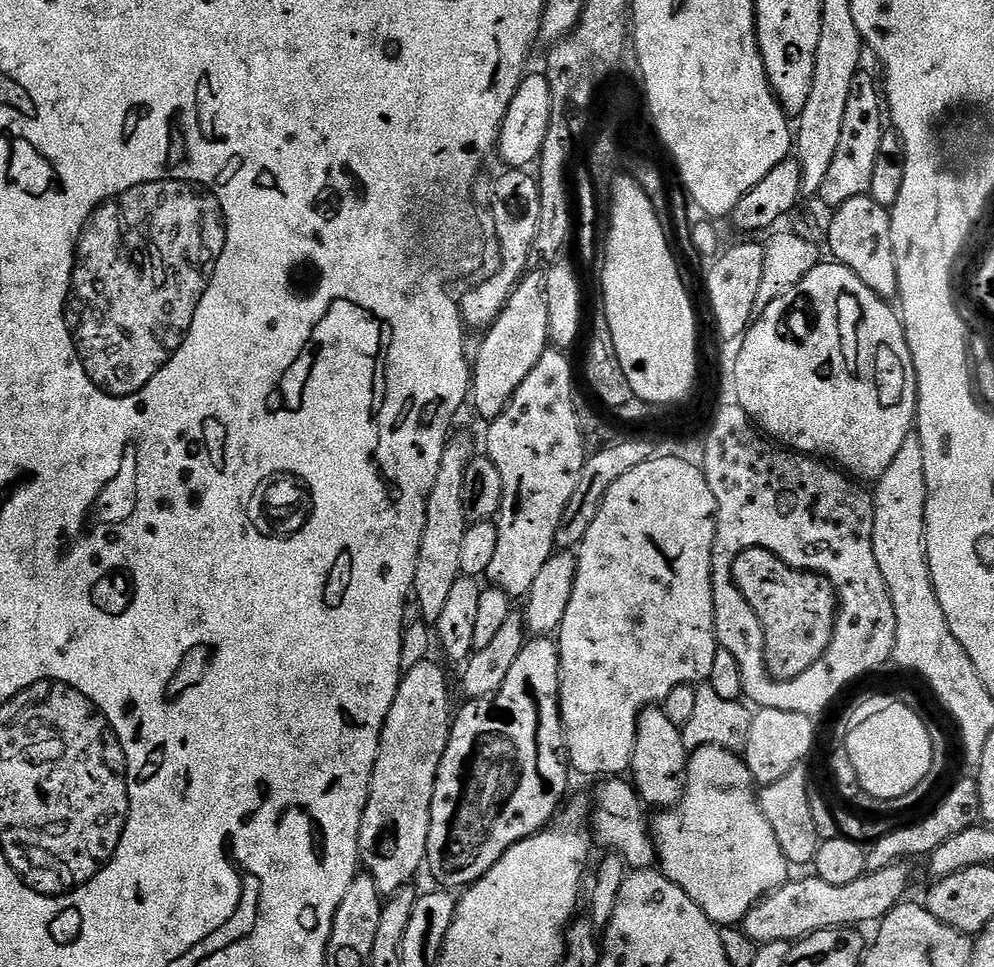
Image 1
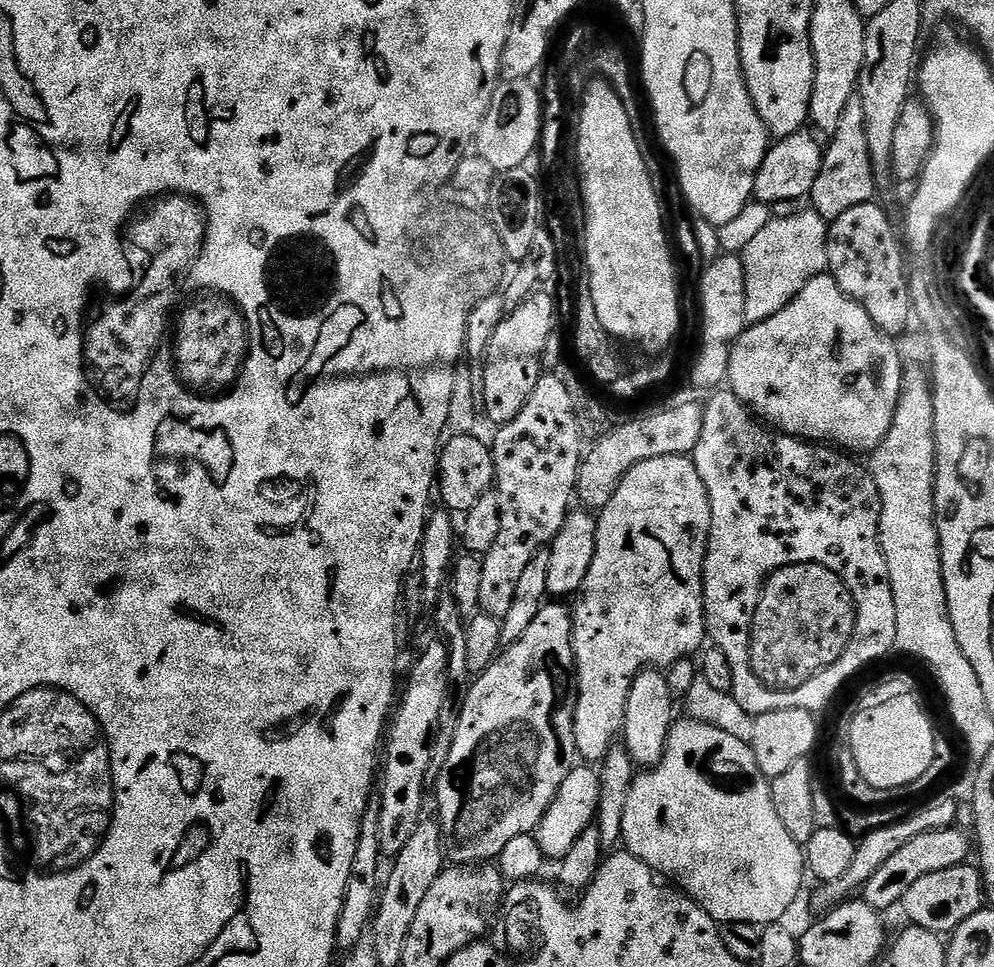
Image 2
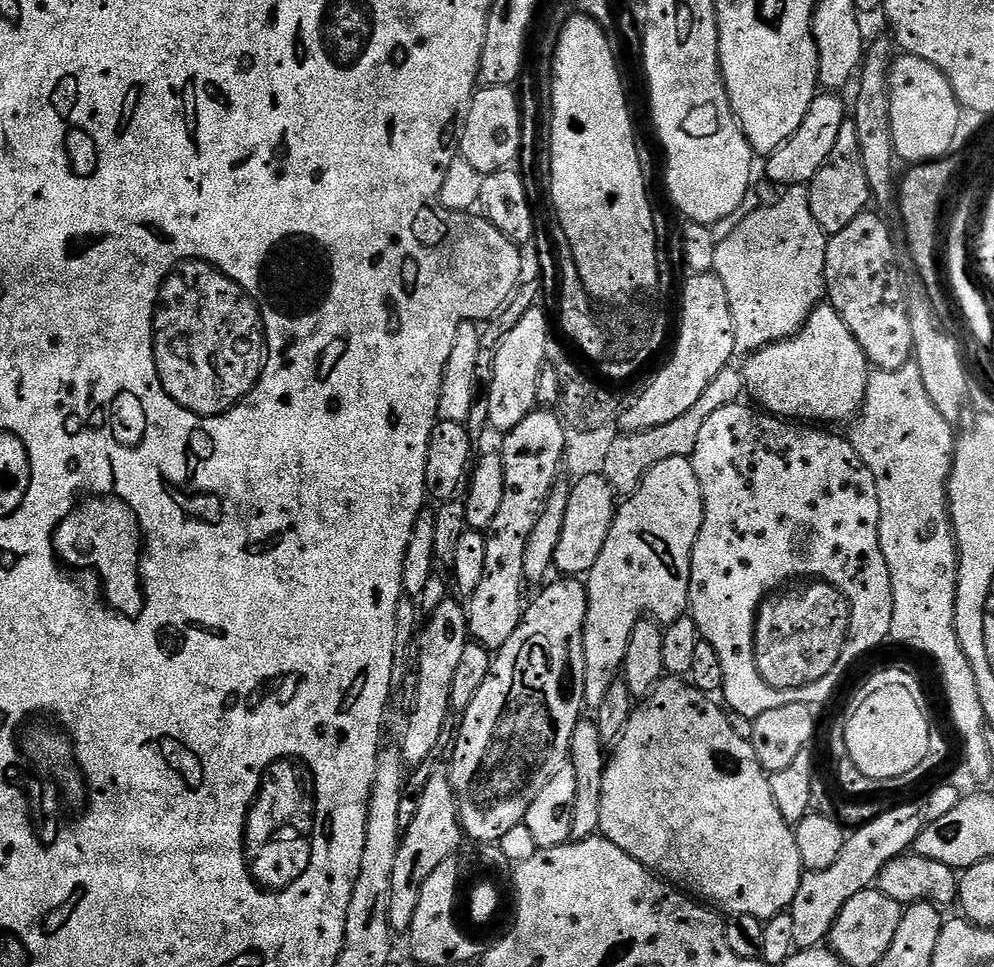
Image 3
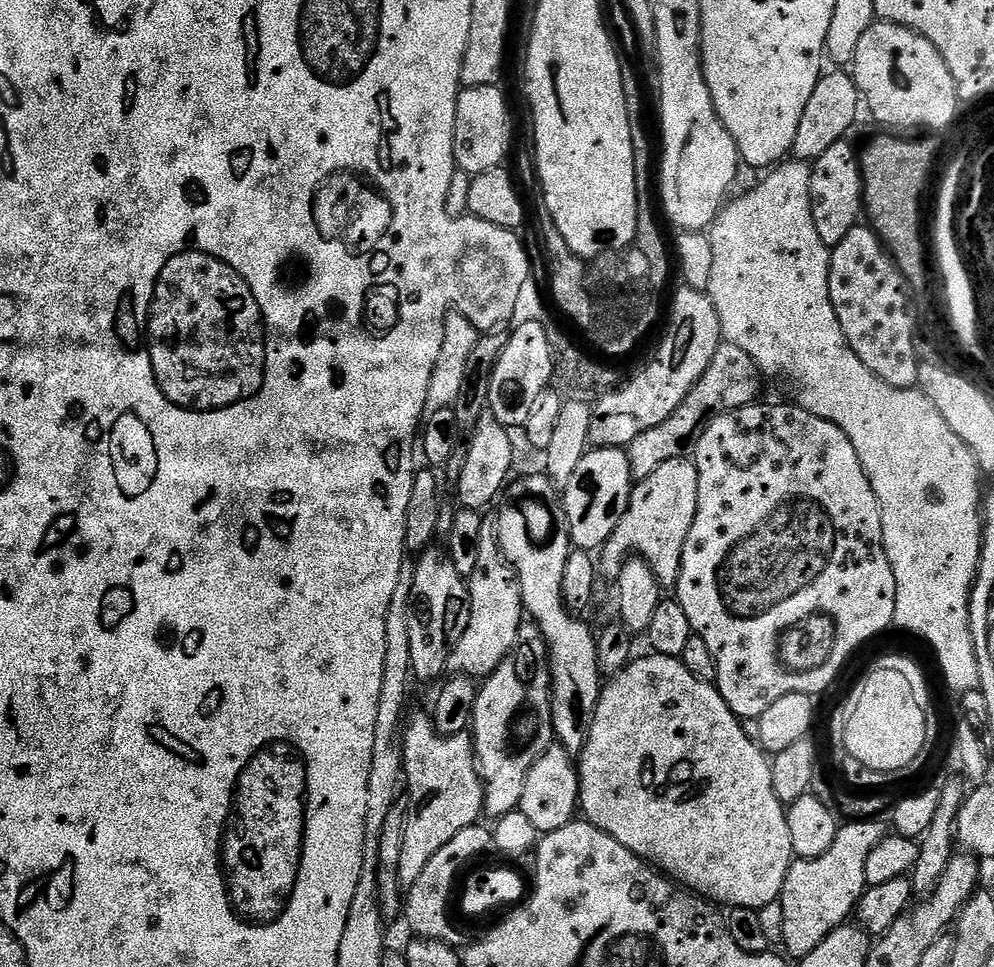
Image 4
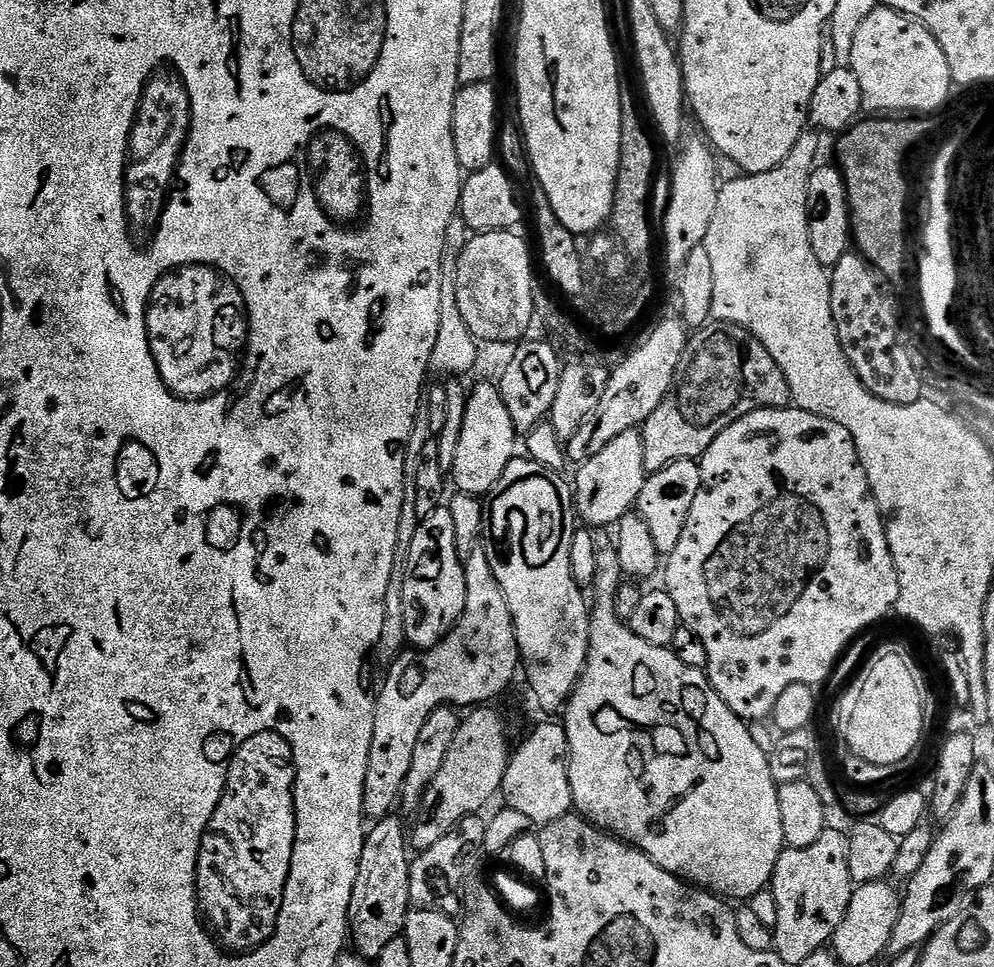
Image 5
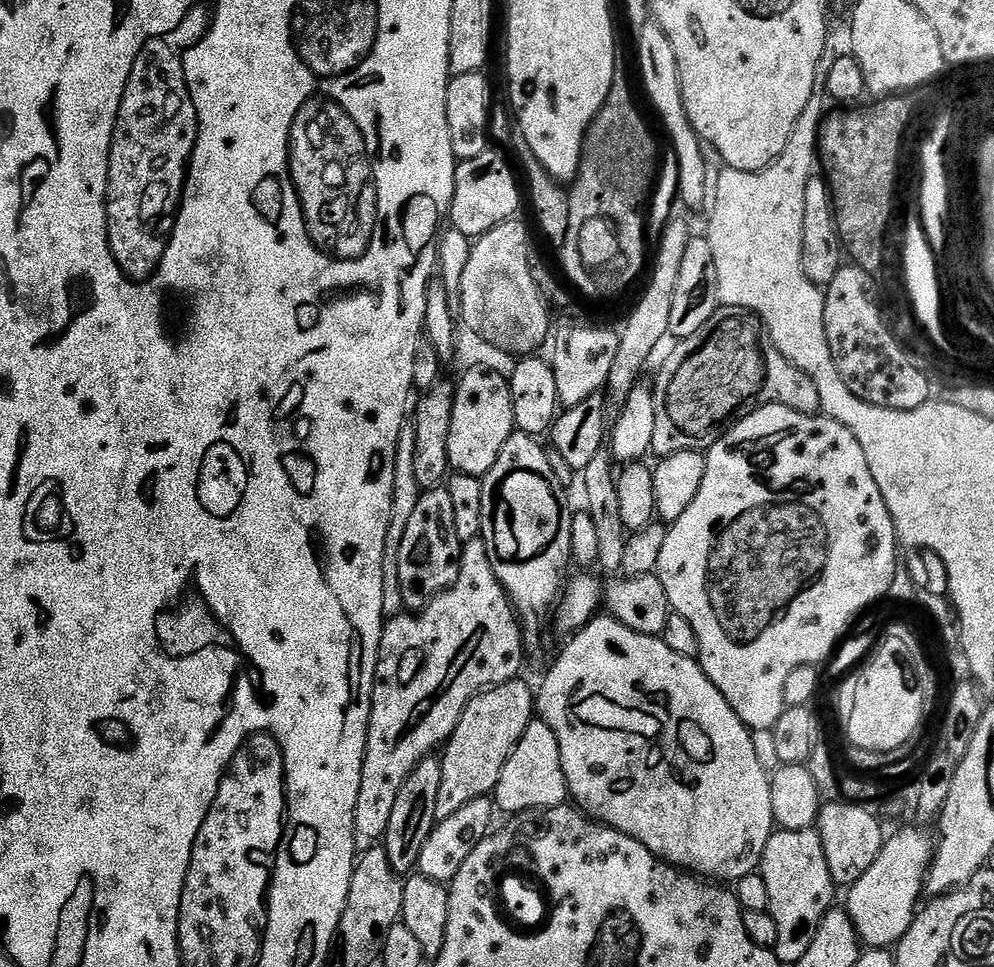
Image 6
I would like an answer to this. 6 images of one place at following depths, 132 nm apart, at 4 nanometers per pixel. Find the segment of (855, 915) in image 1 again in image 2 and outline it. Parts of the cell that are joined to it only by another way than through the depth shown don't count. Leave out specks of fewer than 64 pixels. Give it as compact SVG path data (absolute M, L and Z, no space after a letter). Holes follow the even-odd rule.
M956 826L933 828L930 832L918 834L918 838L910 838L910 842L906 842L906 846L902 846L902 850L894 853L864 883L862 899L877 910L892 908L895 904L897 907L903 901L906 890L910 890L910 886L914 886L914 882L918 882L918 878L926 878L926 874L938 874L938 870L946 870L965 863L969 859L968 844L970 848L969 837Z

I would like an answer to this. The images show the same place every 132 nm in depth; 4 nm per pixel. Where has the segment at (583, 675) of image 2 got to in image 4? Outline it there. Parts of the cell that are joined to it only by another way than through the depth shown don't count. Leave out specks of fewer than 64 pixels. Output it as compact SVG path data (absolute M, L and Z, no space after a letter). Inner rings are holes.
M691 459L662 462L650 478L639 481L633 487L632 497L622 522L610 534L598 556L598 568L609 578L620 575L630 554L647 562L665 589L675 589L682 570L682 550L690 526L694 526L694 514L698 510L698 470Z

